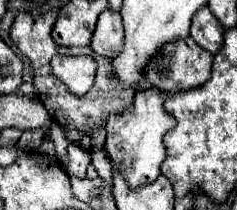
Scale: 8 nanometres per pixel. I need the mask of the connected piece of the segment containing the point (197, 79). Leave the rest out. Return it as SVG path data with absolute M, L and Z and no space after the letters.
M191 37L187 39L177 39L171 41L169 45L165 43L159 53L145 65L145 77L147 81L151 81L151 85L167 91L167 93L179 93L185 89L193 89L203 85L209 77L211 77L211 63L213 63L213 55L209 51L205 51L203 47L199 47Z

